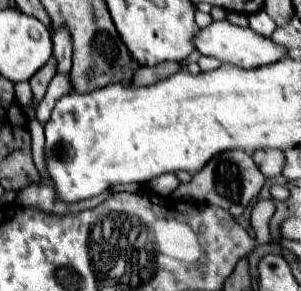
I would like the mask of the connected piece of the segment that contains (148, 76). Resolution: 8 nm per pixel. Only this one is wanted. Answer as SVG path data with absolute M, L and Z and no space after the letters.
M166 61L166 63L160 63L156 67L138 67L130 85L134 85L134 87L154 85L156 81L162 81L162 79L166 79L178 71L180 71L180 65L174 61Z

